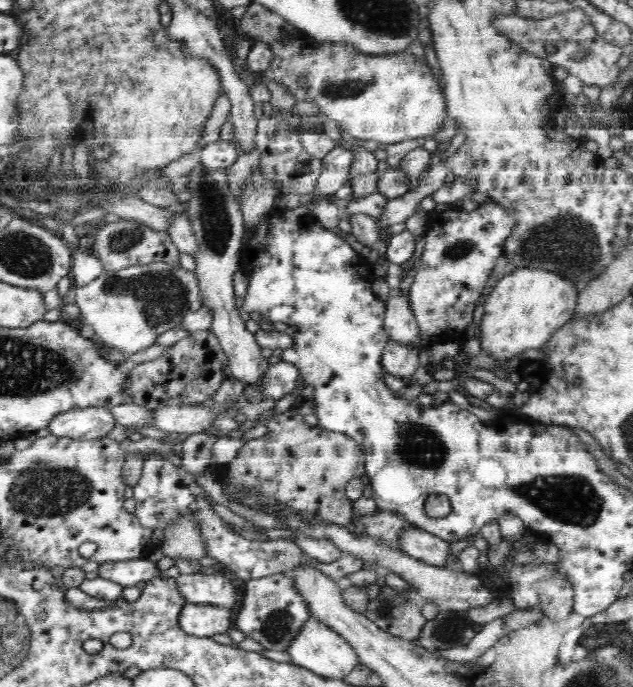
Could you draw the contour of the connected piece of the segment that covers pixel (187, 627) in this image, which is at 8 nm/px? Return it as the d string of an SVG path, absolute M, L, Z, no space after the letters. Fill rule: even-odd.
M187 603L182 608L178 622L186 634L200 638L227 633L233 627L230 609L207 603Z

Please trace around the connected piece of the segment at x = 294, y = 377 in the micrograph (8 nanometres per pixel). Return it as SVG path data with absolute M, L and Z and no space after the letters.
M284 360L270 365L267 369L268 372L260 386L263 398L266 398L266 402L270 404L290 394L299 379L298 368Z

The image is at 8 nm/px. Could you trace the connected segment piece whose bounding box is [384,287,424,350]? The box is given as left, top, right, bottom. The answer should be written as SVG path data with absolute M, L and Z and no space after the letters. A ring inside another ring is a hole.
M398 287L389 290L384 325L389 339L399 343L412 343L420 350L424 349L419 341L419 328L410 306L409 295L403 294Z

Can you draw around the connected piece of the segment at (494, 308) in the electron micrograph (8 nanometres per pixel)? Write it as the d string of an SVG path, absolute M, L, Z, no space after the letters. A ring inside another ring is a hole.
M517 268L504 275L484 304L480 326L481 350L501 361L518 356L527 348L546 345L551 335L573 317L580 287L558 272L545 268Z

